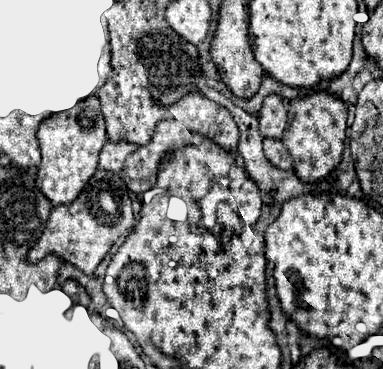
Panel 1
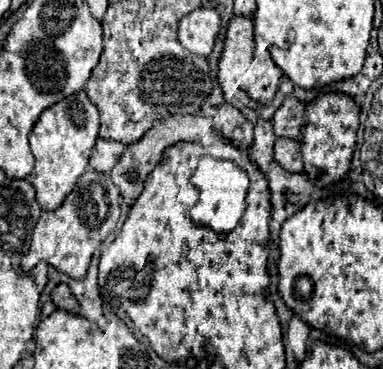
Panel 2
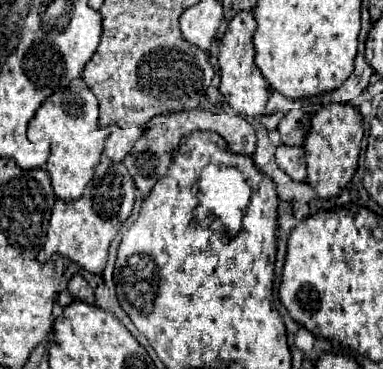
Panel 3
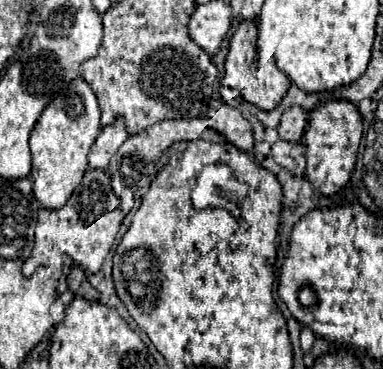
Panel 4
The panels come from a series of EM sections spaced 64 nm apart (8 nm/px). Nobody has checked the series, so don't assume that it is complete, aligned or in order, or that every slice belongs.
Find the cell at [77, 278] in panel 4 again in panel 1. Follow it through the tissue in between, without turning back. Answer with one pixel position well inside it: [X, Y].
[76, 294]

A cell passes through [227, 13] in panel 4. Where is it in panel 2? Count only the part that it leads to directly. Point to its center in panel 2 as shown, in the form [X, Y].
[197, 32]

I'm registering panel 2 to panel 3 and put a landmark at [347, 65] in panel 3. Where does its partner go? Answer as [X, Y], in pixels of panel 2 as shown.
[362, 54]

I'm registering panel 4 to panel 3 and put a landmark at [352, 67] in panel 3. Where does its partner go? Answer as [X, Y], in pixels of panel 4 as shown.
[369, 58]

